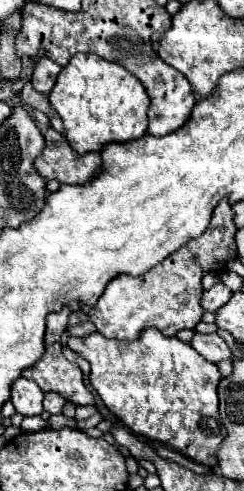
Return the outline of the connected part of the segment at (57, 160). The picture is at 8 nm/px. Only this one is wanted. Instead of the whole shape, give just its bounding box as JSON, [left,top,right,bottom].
[34,128,102,184]

